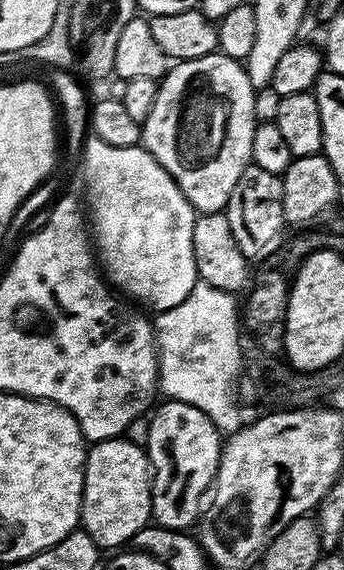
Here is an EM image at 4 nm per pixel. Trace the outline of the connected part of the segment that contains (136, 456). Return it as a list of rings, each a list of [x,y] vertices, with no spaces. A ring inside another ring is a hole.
[[[122,435],[106,441],[95,441],[88,446],[85,455],[85,486],[81,496],[80,524],[86,533],[95,539],[98,549],[102,551],[117,551],[128,546],[133,536],[144,525],[150,524],[153,516],[153,482],[149,454],[144,448],[131,443],[129,438]]]

